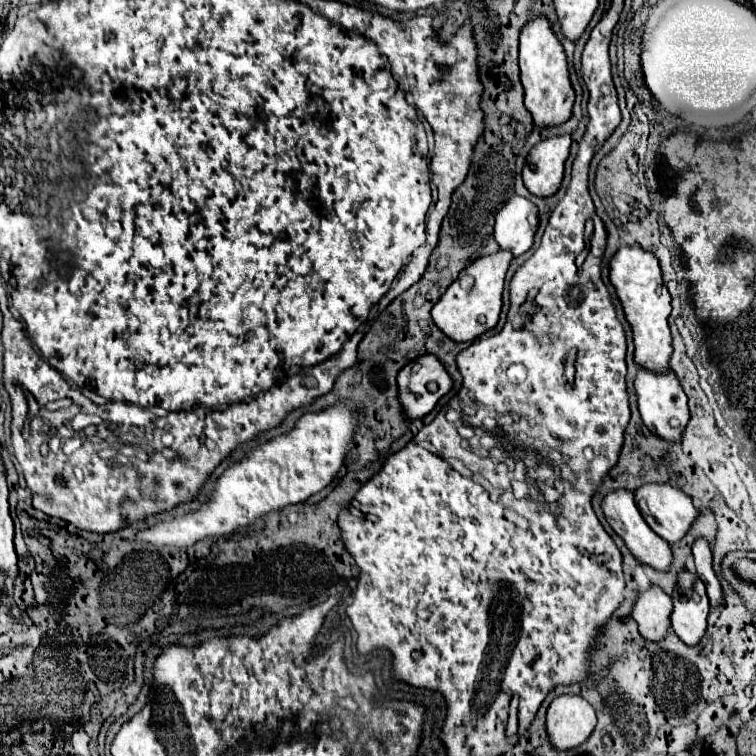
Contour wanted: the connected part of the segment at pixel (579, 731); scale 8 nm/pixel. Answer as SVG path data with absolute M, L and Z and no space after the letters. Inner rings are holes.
M563 694L555 698L547 710L547 736L555 750L573 750L593 732L597 716L593 706L581 698Z

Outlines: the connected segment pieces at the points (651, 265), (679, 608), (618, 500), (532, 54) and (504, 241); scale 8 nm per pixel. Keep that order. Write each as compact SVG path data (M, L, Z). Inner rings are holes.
M619 248L615 258L611 260L611 284L621 300L627 322L633 330L635 344L635 362L651 372L669 372L669 358L673 352L671 330L669 330L669 314L671 314L671 296L661 280L661 268L657 258L643 248Z
M687 570L681 572L673 592L671 628L687 646L695 646L703 638L707 630L709 608L711 606L703 582Z
M617 490L617 492L607 494L605 500L603 500L603 512L605 512L605 518L607 518L609 526L625 540L627 548L631 550L631 554L635 556L637 562L641 562L645 566L651 566L651 568L655 568L659 572L667 572L669 570L669 566L673 562L671 546L647 526L647 522L643 520L643 516L641 516L641 512L639 512L639 508L635 504L633 492Z
M535 18L521 30L521 46L519 46L519 68L521 68L521 84L525 90L525 106L533 116L533 124L539 128L551 128L567 122L571 118L571 108L575 102L575 92L569 82L567 58L563 46L551 24L545 18Z
M513 196L497 212L493 236L501 250L509 250L517 258L533 246L535 230L537 230L537 206L527 198Z

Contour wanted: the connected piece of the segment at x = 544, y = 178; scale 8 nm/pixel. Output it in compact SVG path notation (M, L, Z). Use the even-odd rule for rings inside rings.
M555 136L539 142L527 156L523 166L523 184L525 188L539 198L553 196L563 180L563 166L569 156L571 136Z

